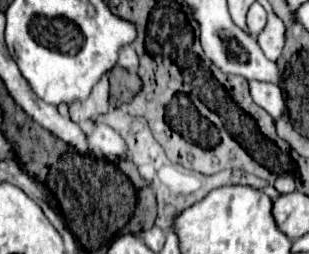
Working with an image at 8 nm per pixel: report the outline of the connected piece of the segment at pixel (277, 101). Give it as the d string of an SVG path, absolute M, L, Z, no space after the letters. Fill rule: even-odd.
M248 80L250 96L252 100L262 106L272 118L280 118L284 114L284 94L278 84L272 82L260 82L260 80Z

